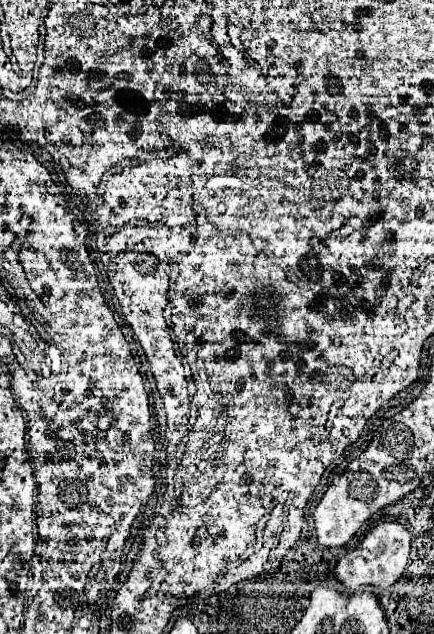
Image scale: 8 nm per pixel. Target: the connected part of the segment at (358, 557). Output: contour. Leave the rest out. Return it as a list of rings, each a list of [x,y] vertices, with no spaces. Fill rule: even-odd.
[[[381,521],[365,535],[359,549],[339,559],[335,567],[335,575],[349,591],[359,591],[361,585],[375,585],[387,589],[403,575],[409,559],[409,549],[411,549],[409,531],[397,521]]]

